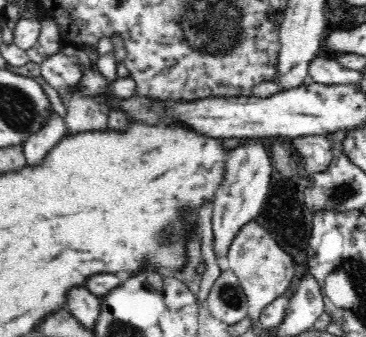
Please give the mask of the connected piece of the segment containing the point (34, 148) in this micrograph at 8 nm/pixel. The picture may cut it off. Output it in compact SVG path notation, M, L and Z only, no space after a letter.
M52 113L46 119L45 125L23 142L23 153L27 164L42 162L45 154L48 154L50 148L65 134L66 123L64 119L58 113Z

